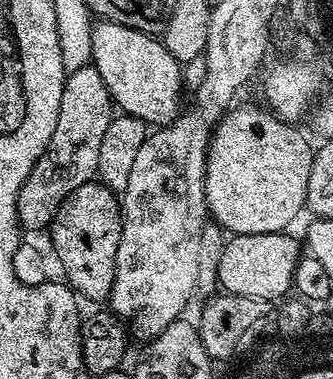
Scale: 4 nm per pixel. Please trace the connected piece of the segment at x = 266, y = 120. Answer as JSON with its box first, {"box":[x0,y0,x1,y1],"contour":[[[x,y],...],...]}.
{"box":[206,105,316,235],"contour":[[[242,105],[231,108],[226,116],[214,126],[210,135],[210,143],[206,150],[206,211],[211,222],[214,222],[223,231],[230,235],[260,235],[261,233],[281,233],[291,228],[290,224],[298,217],[298,212],[306,209],[306,196],[308,195],[308,175],[312,175],[312,163],[316,152],[315,146],[310,146],[310,141],[298,130],[297,124],[282,121],[278,114],[269,108],[257,109],[254,105]]]}

